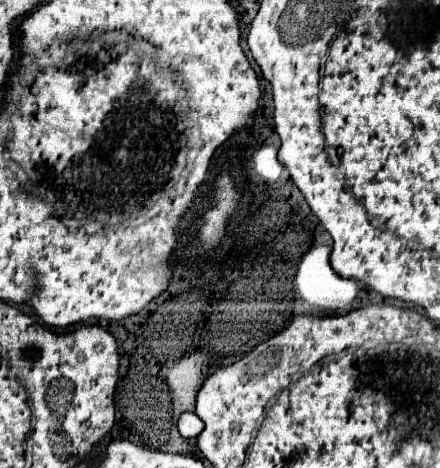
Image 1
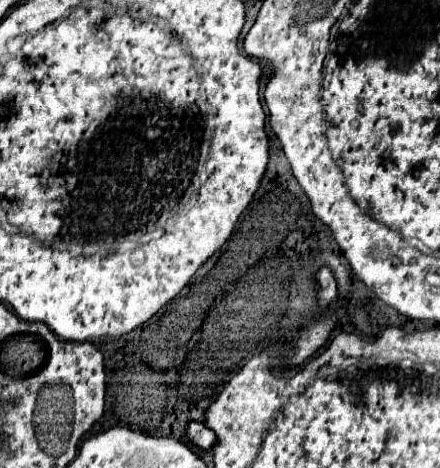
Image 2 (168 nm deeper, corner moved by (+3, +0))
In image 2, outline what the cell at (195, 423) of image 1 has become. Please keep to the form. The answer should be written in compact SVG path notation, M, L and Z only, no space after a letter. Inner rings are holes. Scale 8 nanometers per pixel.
M190 422L188 424L188 440L192 440L202 450L210 450L218 442L216 434L208 426L204 426L200 422Z

